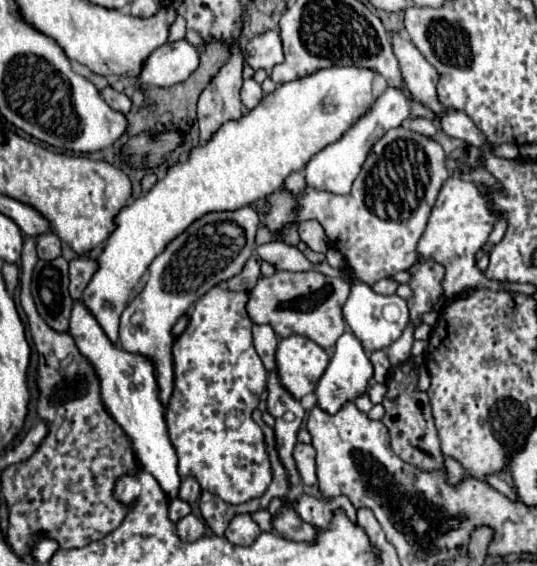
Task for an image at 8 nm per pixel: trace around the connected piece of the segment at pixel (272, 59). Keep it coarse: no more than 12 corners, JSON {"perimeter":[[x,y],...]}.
{"perimeter":[[279,32],[247,44],[245,62],[267,74],[283,62]]}

